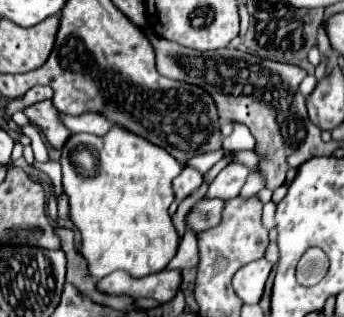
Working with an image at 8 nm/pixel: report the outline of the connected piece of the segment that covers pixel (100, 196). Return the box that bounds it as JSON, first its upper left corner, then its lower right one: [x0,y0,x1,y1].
[59,124,181,280]

